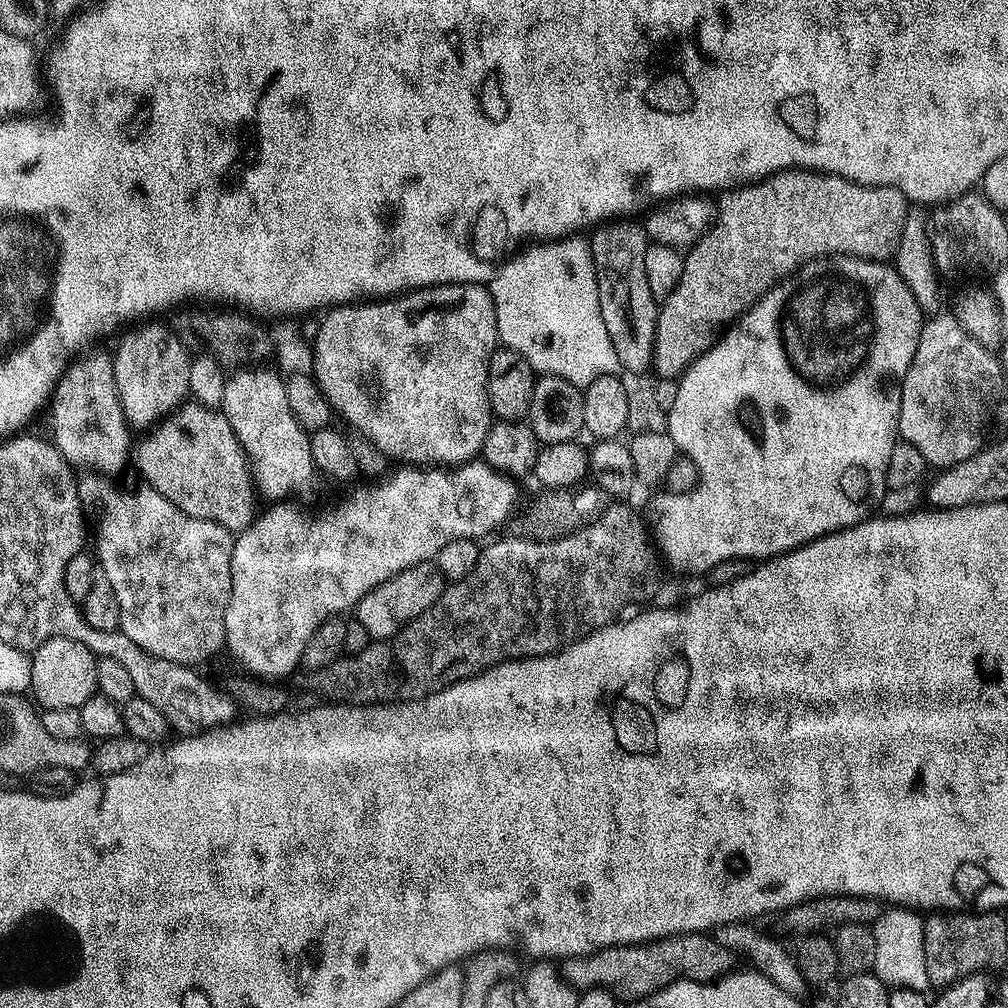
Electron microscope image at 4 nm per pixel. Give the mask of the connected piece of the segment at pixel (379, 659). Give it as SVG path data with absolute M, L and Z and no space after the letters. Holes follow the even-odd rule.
M624 502L613 504L616 504L613 508L612 505L605 507L604 513L590 526L563 536L560 540L541 542L523 538L493 539L493 544L481 551L474 570L470 570L466 578L451 581L438 602L434 602L426 614L418 614L414 622L407 624L399 634L392 637L390 644L386 640L377 640L357 656L343 655L330 662L330 666L305 671L305 686L325 696L328 699L325 701L340 706L424 700L427 696L444 691L451 684L471 680L507 660L550 656L572 641L589 636L613 623L623 607L640 606L638 604L643 600L651 601L662 583L662 564L657 549L650 539L649 529L641 513L639 516L631 512ZM388 647L392 647L396 676L388 676Z

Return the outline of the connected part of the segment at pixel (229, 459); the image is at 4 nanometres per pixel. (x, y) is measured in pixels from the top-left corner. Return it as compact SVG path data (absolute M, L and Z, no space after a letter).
M184 402L144 435L148 434L134 444L134 464L136 460L143 483L188 516L217 523L230 533L244 532L256 521L256 481L248 456L223 411Z

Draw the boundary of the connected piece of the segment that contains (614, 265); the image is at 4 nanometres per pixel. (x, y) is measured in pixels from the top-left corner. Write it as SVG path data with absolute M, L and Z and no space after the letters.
M611 218L595 225L590 232L592 261L598 282L598 306L602 310L602 322L606 322L606 334L610 334L610 342L614 342L614 351L618 353L618 362L625 373L646 372L651 365L658 311L658 302L654 294L650 294L650 282L646 282L646 250L650 241L643 223L636 221L635 224L632 220L635 219Z

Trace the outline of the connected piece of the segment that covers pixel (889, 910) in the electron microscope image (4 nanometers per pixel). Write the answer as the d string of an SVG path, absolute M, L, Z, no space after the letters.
M888 906L870 926L874 934L874 975L889 989L909 988L922 993L929 991L924 949L925 917L919 911L899 906Z

